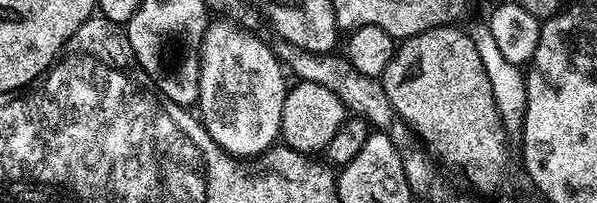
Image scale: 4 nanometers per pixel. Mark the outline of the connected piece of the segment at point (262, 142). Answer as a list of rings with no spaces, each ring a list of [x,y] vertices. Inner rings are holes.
[[[219,20],[208,25],[200,54],[197,110],[209,136],[237,160],[262,157],[282,135],[281,112],[289,89],[285,70],[270,45],[238,23]]]

